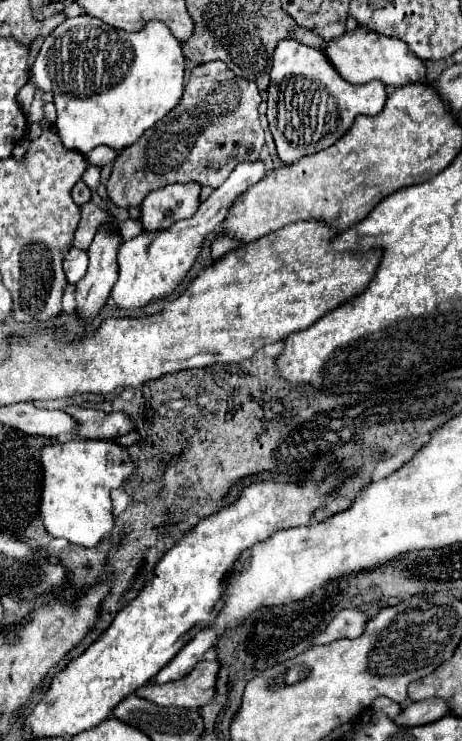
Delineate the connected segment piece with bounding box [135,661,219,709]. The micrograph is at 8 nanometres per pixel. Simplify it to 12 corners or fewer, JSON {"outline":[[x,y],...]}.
{"outline":[[201,661],[179,681],[145,685],[137,697],[199,709],[215,699],[219,661]]}

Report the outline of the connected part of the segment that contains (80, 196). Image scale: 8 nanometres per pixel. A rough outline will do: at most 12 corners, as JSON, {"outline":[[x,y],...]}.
{"outline":[[83,181],[73,187],[73,201],[81,207],[91,199]]}

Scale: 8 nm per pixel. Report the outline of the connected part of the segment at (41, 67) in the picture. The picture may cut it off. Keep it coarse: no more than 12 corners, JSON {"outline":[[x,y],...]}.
{"outline":[[89,15],[45,37],[21,109],[53,91],[57,133],[121,151],[183,93],[161,21]]}

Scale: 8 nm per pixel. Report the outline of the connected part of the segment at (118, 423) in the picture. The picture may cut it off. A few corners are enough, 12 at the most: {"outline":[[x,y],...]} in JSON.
{"outline":[[79,407],[65,411],[79,421],[83,439],[117,439],[135,431],[125,413]]}

